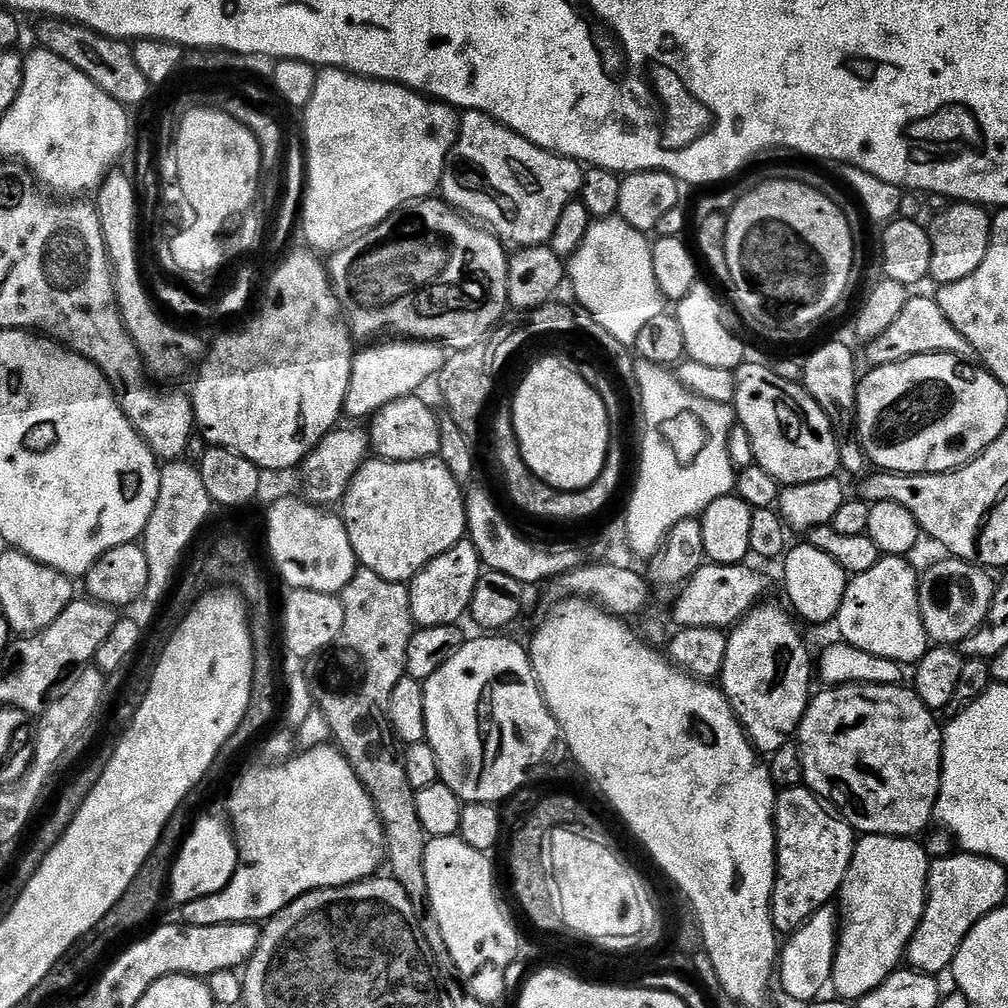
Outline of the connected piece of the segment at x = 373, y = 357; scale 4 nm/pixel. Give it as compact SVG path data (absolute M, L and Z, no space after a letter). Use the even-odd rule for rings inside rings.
M397 339L395 342L376 342L352 357L350 386L346 394L344 412L352 420L371 418L390 402L415 396L418 386L426 378L439 376L444 368L446 352L439 343Z

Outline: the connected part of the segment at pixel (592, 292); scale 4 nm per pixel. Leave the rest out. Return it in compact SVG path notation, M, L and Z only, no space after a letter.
M622 219L595 221L588 229L586 238L582 238L582 246L578 246L578 250L571 256L566 272L573 280L575 303L588 310L598 323L626 345L635 345L642 318L657 316L666 311L664 295L658 290L658 282L654 278L654 262L649 237L637 228L632 228Z

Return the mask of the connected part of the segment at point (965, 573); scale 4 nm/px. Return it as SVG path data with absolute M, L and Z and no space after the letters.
M943 558L919 577L920 613L929 641L940 646L958 646L983 626L992 605L994 580L985 569L964 560Z

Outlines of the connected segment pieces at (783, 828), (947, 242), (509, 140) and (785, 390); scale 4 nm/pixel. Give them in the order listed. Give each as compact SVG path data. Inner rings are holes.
M804 786L783 789L777 795L775 822L776 885L772 891L772 925L777 933L791 934L816 911L837 899L856 852L858 836L847 820L829 811L820 797Z
M956 202L948 208L933 224L930 224L932 238L932 257L930 276L937 285L953 284L978 270L982 258L986 258L992 241L992 216L981 205Z
M465 111L459 122L460 133L456 135L456 145L448 155L440 179L439 191L443 199L457 212L491 230L505 245L513 244L513 249L547 245L558 226L558 218L562 218L562 210L566 210L566 206L580 195L585 173L580 161L534 146L534 142L499 124L485 112Z
M745 362L735 369L736 402L734 416L750 434L750 446L754 446L756 465L770 474L781 486L818 482L836 476L840 468L840 444L832 429L833 417L827 416L822 406L805 390L803 383L787 381L775 374L767 363Z

